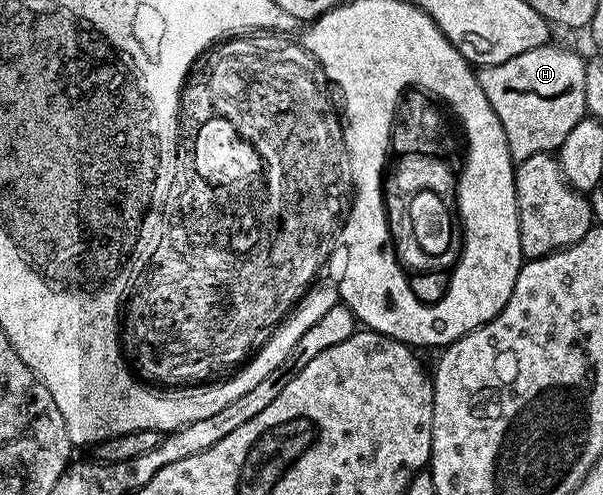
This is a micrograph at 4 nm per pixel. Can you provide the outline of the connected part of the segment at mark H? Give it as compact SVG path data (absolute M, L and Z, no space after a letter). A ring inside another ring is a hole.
M553 45L524 50L503 64L482 66L476 71L483 96L487 96L491 108L495 108L495 116L499 116L499 124L503 124L514 163L527 160L527 156L560 151L571 128L587 114L586 59L573 50Z

